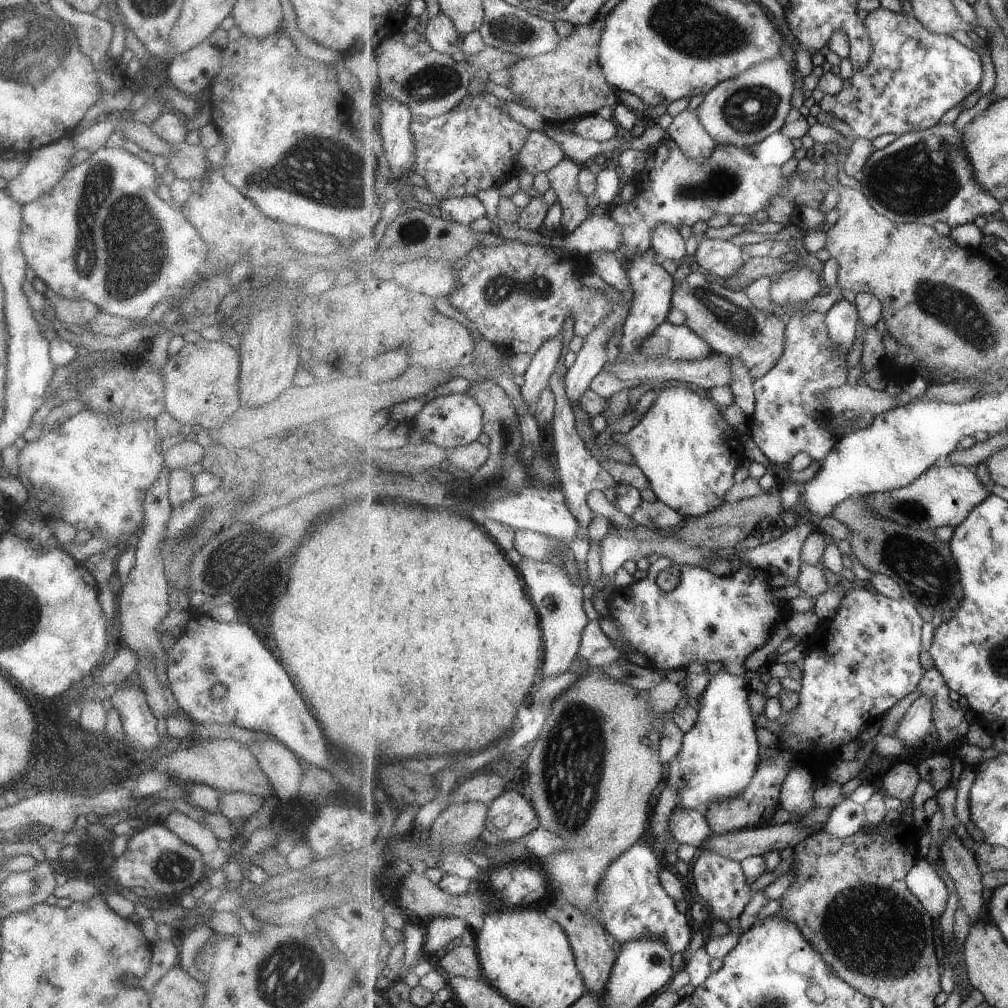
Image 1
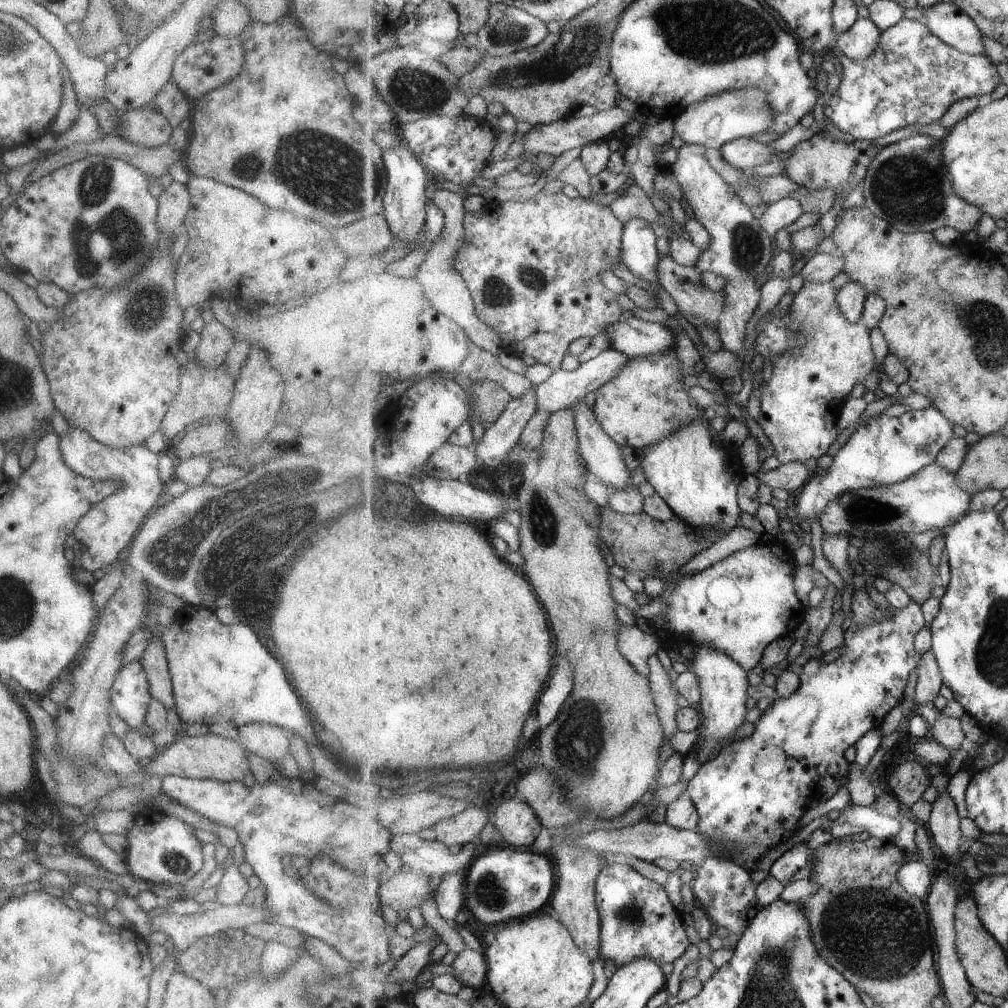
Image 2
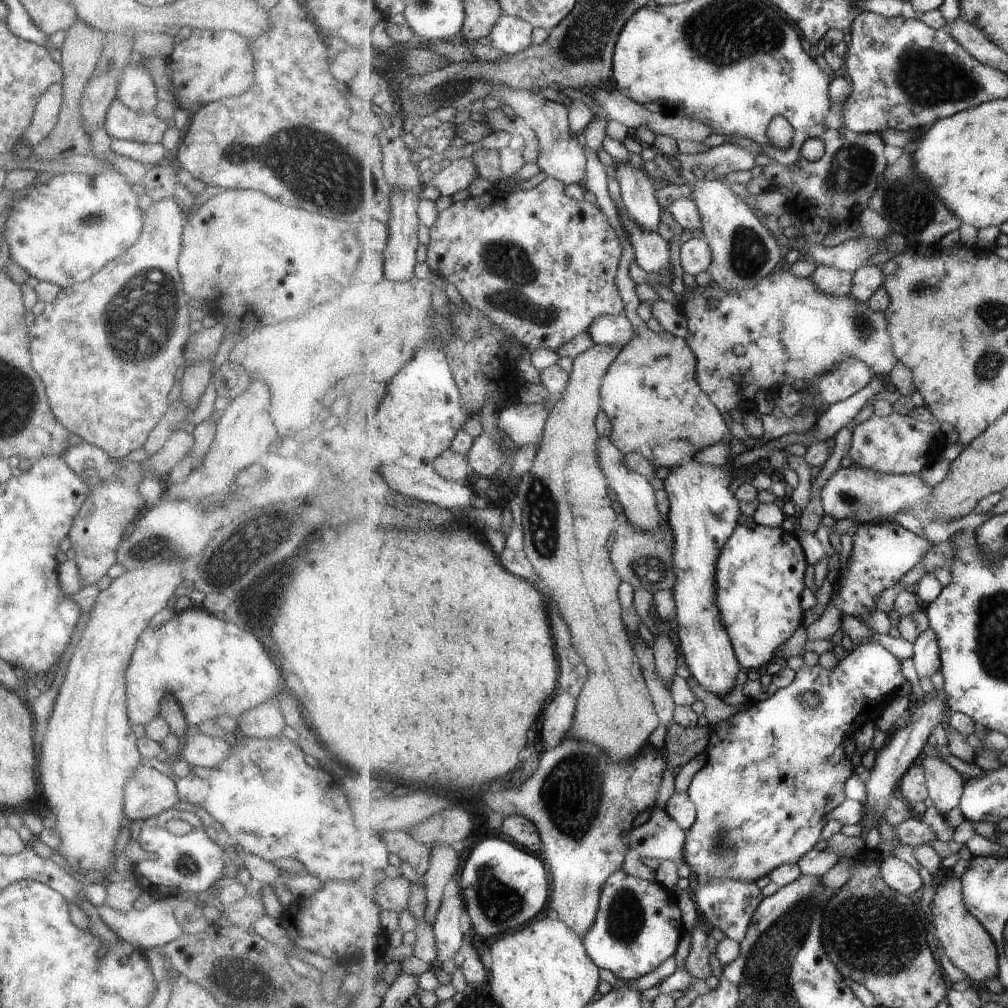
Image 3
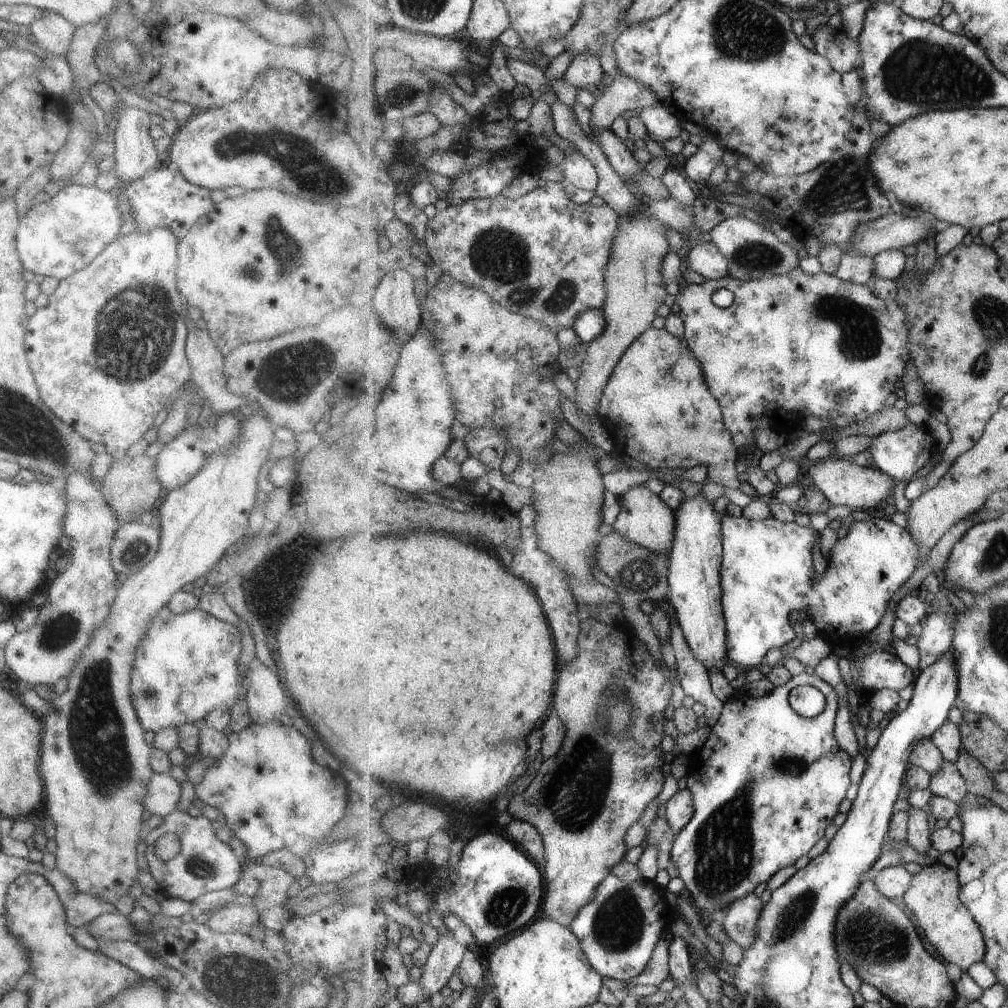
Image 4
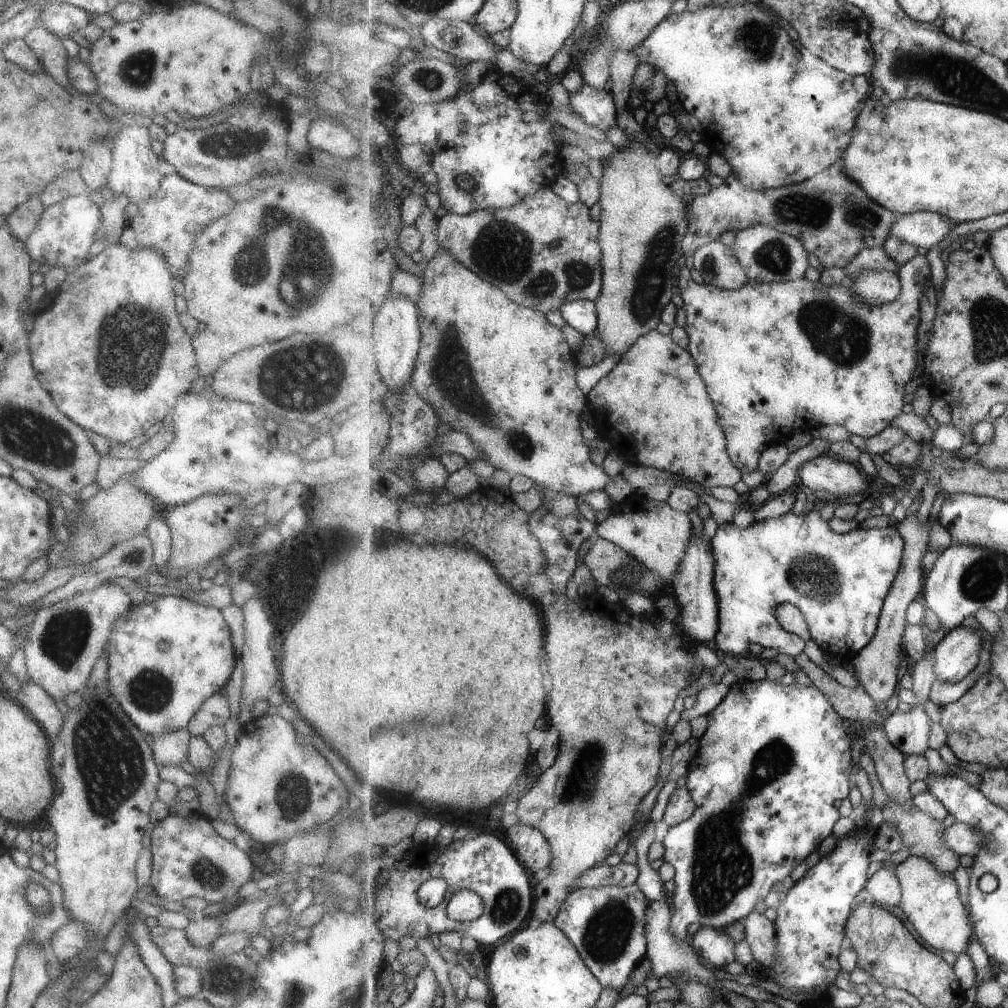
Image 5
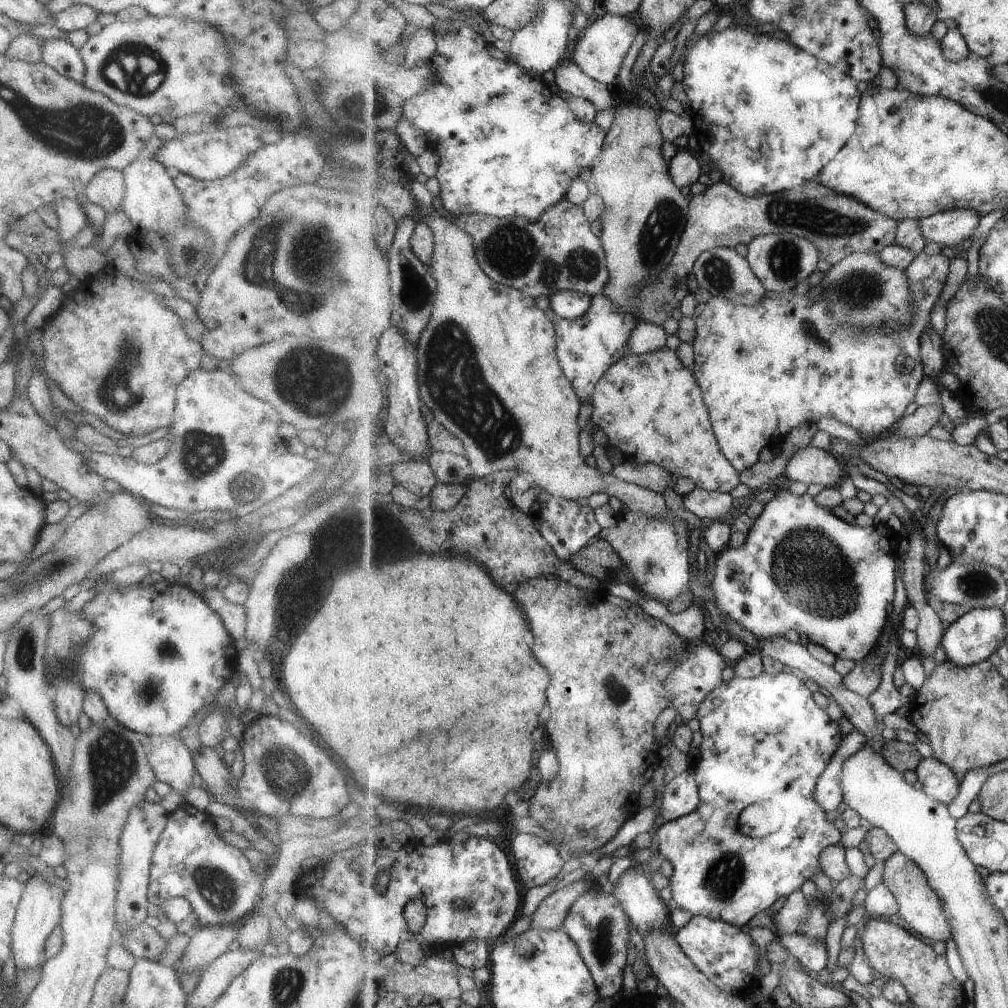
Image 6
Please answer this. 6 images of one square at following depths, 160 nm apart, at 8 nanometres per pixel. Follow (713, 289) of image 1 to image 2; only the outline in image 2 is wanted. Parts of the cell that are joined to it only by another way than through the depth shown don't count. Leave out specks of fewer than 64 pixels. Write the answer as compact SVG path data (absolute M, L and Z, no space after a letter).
M670 254L660 255L657 268L660 284L673 298L681 314L696 315L718 330L726 305L724 293L706 288L698 268L680 265Z

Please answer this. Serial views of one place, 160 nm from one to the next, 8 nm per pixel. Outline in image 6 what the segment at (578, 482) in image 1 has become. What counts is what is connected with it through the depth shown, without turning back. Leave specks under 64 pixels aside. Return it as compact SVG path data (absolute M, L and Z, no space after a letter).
M565 199L537 220L463 213L455 217L455 222L475 239L477 260L488 277L518 288L535 300L541 295L550 298L555 291L579 291L594 297L603 294L609 282L604 244L593 234L584 207L573 206Z

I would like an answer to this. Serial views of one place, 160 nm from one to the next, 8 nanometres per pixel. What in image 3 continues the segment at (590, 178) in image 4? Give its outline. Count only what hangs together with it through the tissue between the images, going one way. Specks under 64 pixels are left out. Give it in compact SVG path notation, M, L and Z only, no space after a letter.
M496 84L488 94L489 98L496 100L499 105L510 106L515 113L525 119L525 122L537 132L541 142L541 158L539 166L547 172L547 177L553 177L566 185L578 185L585 180L587 174L588 156L583 146L584 140L576 135L570 125L568 107L565 104L547 100L542 94L534 93L523 88L517 90L507 85Z

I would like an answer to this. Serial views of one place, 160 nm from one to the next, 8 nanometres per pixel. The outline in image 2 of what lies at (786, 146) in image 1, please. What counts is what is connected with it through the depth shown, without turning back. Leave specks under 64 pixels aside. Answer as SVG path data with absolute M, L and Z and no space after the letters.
M740 138L725 144L720 148L723 158L733 166L746 172L755 166L767 162L774 153L765 143L760 143L748 138Z

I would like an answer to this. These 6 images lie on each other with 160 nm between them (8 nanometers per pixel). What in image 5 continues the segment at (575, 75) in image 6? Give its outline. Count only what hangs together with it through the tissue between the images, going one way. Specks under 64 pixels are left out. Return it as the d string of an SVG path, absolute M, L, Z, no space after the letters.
M583 82L576 92L571 93L571 99L574 111L585 124L603 134L605 139L611 128L619 127L619 110L609 89L597 90Z

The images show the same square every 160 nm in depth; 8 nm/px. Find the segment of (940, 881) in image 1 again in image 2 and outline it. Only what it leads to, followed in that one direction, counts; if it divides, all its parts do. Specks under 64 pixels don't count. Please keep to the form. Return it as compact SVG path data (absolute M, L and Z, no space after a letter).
M920 860L905 863L897 873L897 880L913 896L926 900L931 890L932 882L935 880L935 870L933 866L927 866L925 862Z

